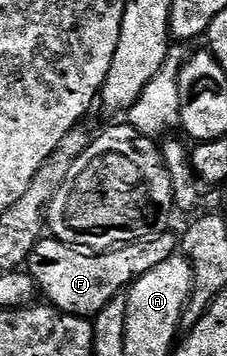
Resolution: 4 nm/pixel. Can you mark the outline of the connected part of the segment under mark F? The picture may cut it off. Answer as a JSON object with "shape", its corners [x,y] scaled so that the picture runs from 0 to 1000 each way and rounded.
{"shape":[[[758,646],[722,649],[714,660],[687,660],[661,671],[612,671],[599,683],[555,683],[537,691],[493,697],[441,711],[379,711],[370,702],[295,688],[278,677],[229,666],[185,666],[128,713],[119,758],[150,789],[159,815],[203,829],[211,848],[247,862],[256,874],[286,874],[304,885],[352,885],[405,890],[432,885],[511,829],[537,826],[586,795],[630,778],[630,767],[665,767],[683,744],[718,744],[753,719],[784,713],[789,671]]]}

